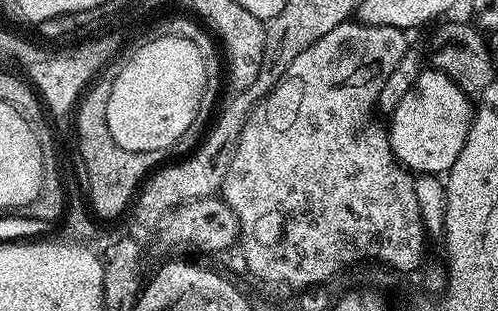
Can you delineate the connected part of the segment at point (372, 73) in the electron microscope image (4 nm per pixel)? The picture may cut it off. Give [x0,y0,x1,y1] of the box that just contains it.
[220,19,426,285]

